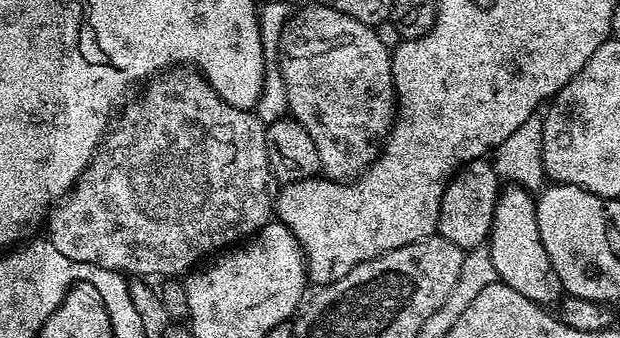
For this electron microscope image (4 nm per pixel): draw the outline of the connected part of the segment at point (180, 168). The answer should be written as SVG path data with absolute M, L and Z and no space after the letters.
M169 68L151 78L143 89L144 97L138 98L137 101L129 100L119 110L118 116L105 133L99 149L92 156L92 162L84 168L84 173L76 180L76 184L49 208L46 214L46 222L48 221L46 237L55 249L66 255L66 259L74 259L78 263L90 263L103 269L113 269L115 273L127 275L132 279L153 279L152 277L176 279L187 274L193 266L203 262L209 255L215 255L251 237L262 226L273 220L274 189L272 193L271 187L268 186L268 181L270 182L268 131L255 112L236 109L230 103L223 101L218 91L214 91L214 87L210 87L210 83L195 68Z

